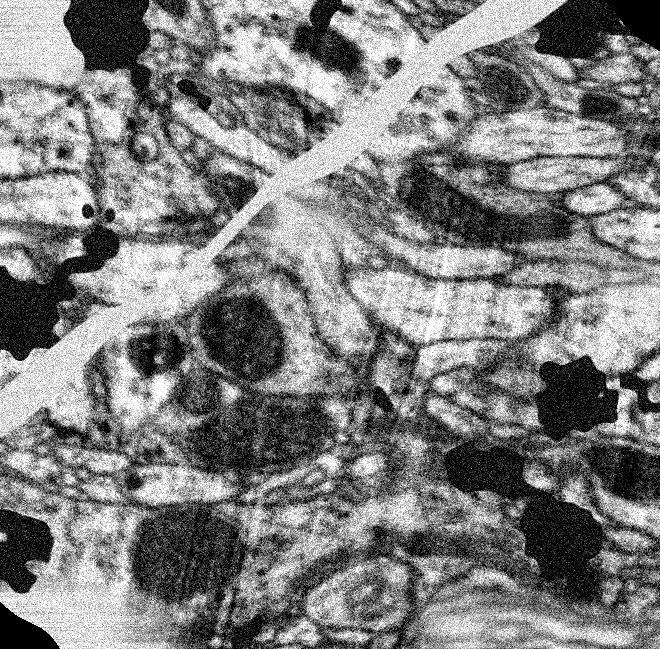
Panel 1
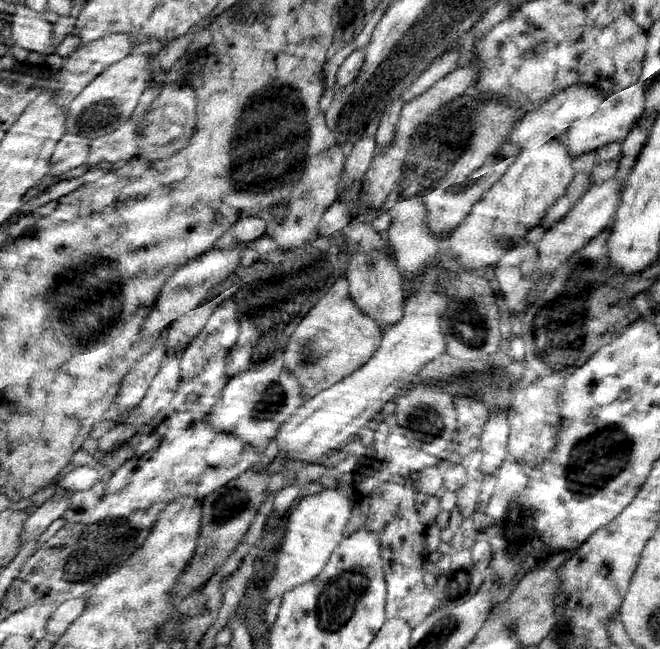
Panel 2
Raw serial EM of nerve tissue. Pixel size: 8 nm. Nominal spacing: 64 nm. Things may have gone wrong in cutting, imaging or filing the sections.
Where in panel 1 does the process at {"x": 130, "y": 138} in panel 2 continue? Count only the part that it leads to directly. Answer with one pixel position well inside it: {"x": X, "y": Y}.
{"x": 299, "y": 628}

